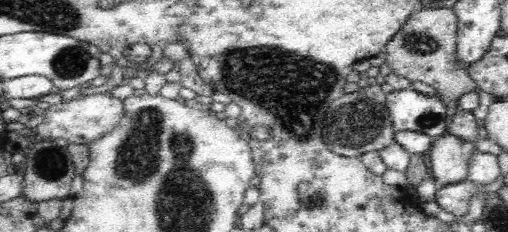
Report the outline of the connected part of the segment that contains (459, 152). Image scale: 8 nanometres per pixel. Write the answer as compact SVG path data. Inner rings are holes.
M451 134L433 143L426 157L438 189L467 177L468 161L475 149L476 145L462 142Z

